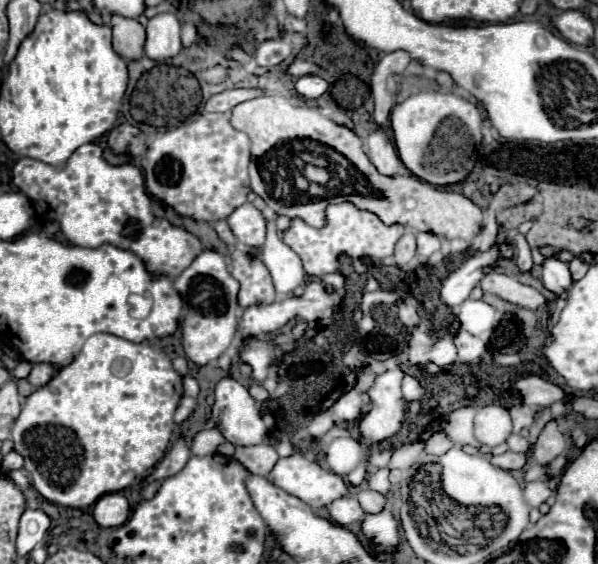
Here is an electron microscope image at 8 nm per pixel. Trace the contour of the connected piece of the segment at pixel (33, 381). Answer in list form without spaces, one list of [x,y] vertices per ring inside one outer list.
[[[34,363],[32,365],[32,371],[28,375],[28,381],[32,387],[42,387],[42,383],[48,383],[50,381],[50,375],[54,375],[54,367],[48,365],[48,363]]]

